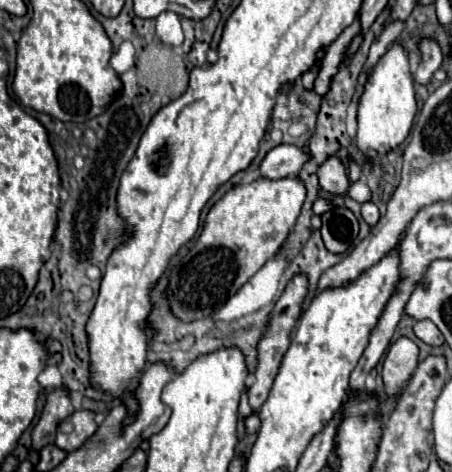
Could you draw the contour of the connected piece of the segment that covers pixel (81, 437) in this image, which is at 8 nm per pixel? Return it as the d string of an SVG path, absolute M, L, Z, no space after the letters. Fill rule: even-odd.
M78 409L70 417L66 417L56 431L56 445L64 451L74 451L78 449L88 437L92 437L98 429L94 421L94 411Z

